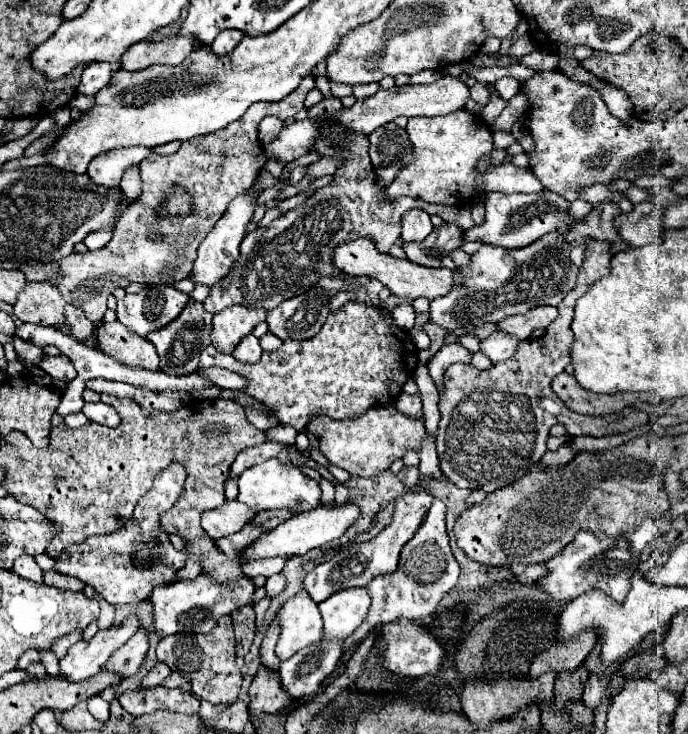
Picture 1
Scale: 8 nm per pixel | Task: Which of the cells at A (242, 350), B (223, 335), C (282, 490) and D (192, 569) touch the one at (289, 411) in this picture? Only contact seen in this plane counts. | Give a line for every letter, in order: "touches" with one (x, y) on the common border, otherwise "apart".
A: touches (246, 363)
B: touches (219, 351)
C: apart
D: apart

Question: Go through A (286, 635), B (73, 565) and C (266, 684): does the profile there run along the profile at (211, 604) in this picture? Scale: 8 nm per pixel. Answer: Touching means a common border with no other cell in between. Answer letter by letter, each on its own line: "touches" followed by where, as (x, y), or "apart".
A: apart
B: touches (156, 587)
C: apart

